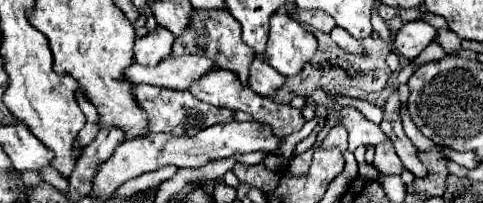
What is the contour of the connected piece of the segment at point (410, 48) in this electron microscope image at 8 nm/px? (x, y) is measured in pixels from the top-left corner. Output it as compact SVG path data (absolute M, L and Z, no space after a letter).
M410 21L396 33L394 47L406 59L414 59L434 41L434 35L436 35L436 29L432 25L424 21Z

